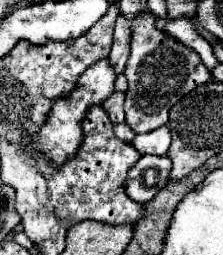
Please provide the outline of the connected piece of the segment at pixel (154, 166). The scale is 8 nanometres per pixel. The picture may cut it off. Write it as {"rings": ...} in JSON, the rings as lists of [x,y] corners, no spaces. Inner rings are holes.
{"rings":[[[142,156],[128,172],[126,194],[140,204],[150,202],[164,188],[164,182],[170,180],[170,166],[168,156]]]}

